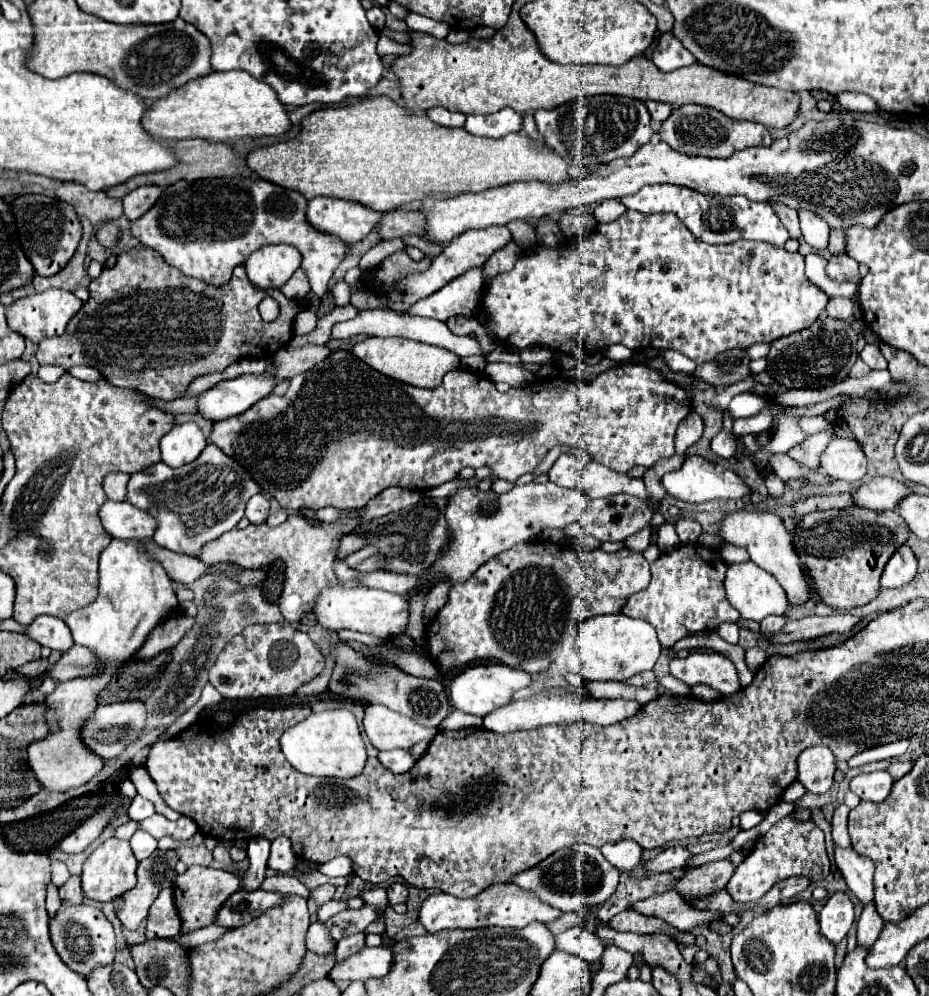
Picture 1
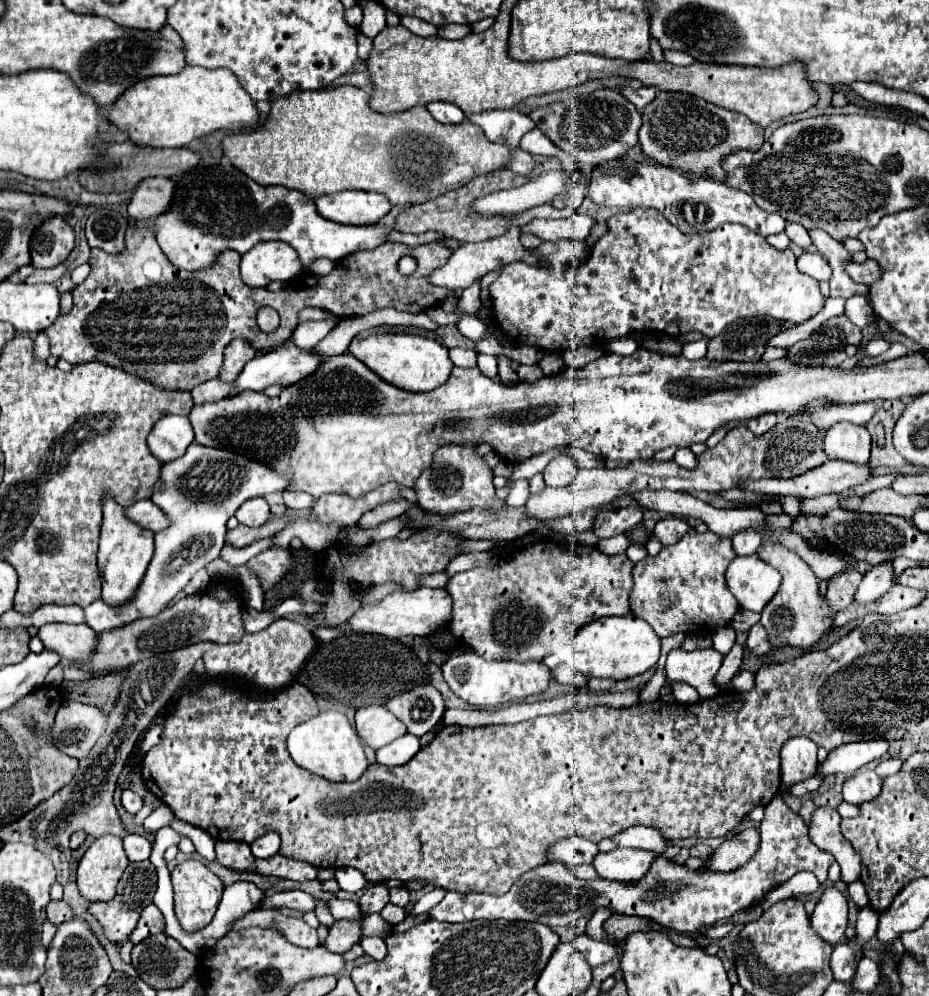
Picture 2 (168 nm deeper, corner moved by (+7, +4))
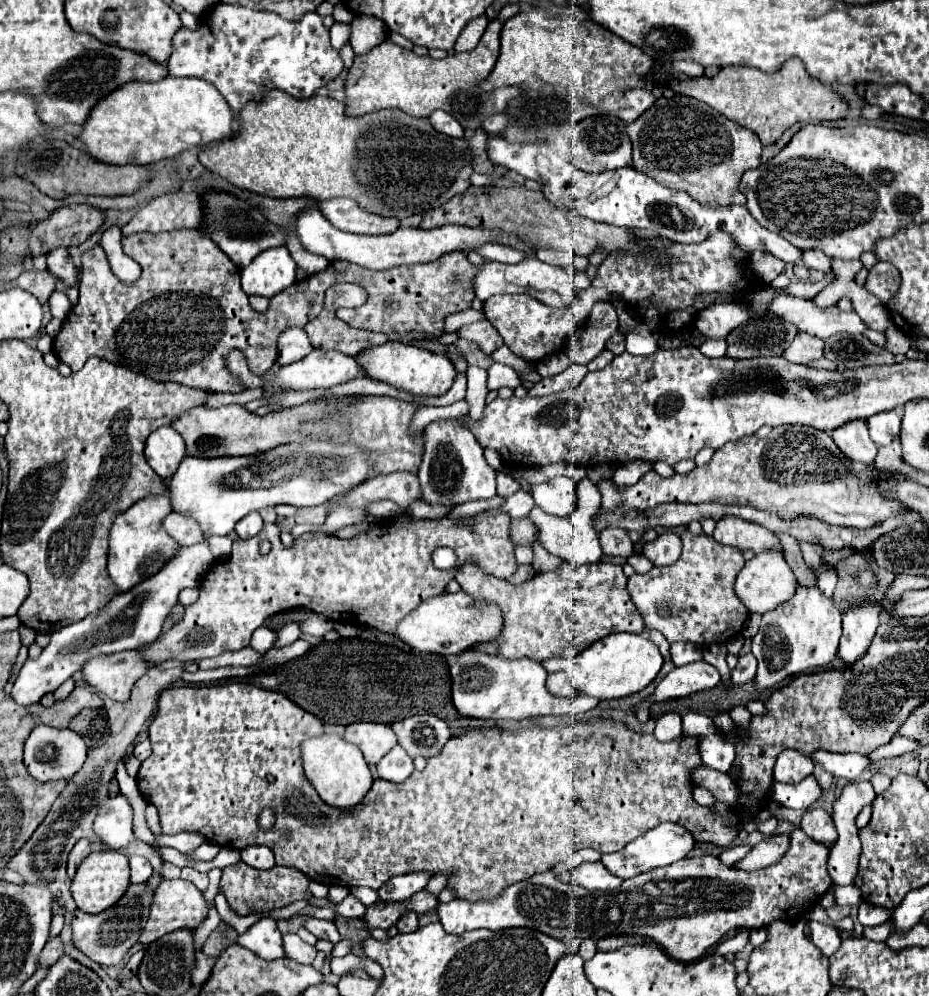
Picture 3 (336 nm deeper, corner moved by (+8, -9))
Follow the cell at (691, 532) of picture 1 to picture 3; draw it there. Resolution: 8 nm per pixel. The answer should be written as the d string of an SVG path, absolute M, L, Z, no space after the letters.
M673 531L659 533L655 541L649 541L641 547L641 555L645 555L653 565L673 565L681 555L681 539Z

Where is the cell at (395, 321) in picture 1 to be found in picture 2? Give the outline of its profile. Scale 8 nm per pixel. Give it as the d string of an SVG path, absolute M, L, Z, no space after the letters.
M326 318L326 320L316 320L316 322L306 322L298 324L292 340L298 348L312 348L316 346L322 338L326 338L334 328L336 328L336 318Z

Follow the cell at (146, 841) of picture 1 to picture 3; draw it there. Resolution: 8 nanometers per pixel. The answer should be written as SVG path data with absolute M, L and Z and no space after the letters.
M131 855L129 863L131 863L131 883L145 883L153 875L151 863L145 857Z

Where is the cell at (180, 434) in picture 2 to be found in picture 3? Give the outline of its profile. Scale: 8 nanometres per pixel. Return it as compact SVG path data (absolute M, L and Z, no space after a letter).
M159 427L147 437L145 459L161 479L171 479L183 457L185 441L177 431L173 431L173 427Z

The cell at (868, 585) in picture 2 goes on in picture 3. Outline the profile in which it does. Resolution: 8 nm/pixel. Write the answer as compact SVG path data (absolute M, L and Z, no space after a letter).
M861 599L855 609L843 615L843 637L837 655L845 665L851 665L861 659L861 655L865 655L875 635L875 629L879 627L879 615L881 603L877 605L869 599Z

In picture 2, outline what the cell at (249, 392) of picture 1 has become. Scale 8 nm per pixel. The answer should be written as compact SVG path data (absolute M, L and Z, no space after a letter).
M280 346L280 348L272 350L272 352L266 352L266 354L260 354L256 358L252 358L244 366L244 370L238 374L238 378L234 380L230 396L238 396L242 392L262 392L272 384L280 384L282 388L290 386L290 384L298 382L300 378L306 378L306 374L312 374L312 370L318 368L318 362L322 362L322 356L300 350L296 346Z

